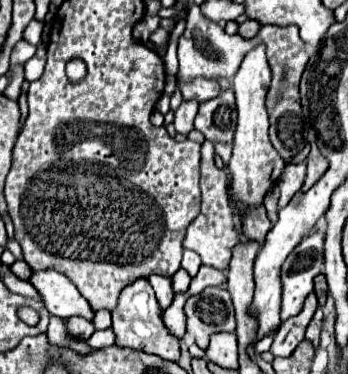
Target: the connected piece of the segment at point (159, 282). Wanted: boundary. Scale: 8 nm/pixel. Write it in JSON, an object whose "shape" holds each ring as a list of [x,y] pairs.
{"shape":[[[151,273],[147,279],[149,279],[151,287],[155,289],[155,295],[157,295],[159,303],[161,303],[161,309],[167,309],[167,307],[169,307],[169,303],[173,301],[173,297],[175,297],[175,291],[173,291],[171,277],[165,277],[165,275]]]}

